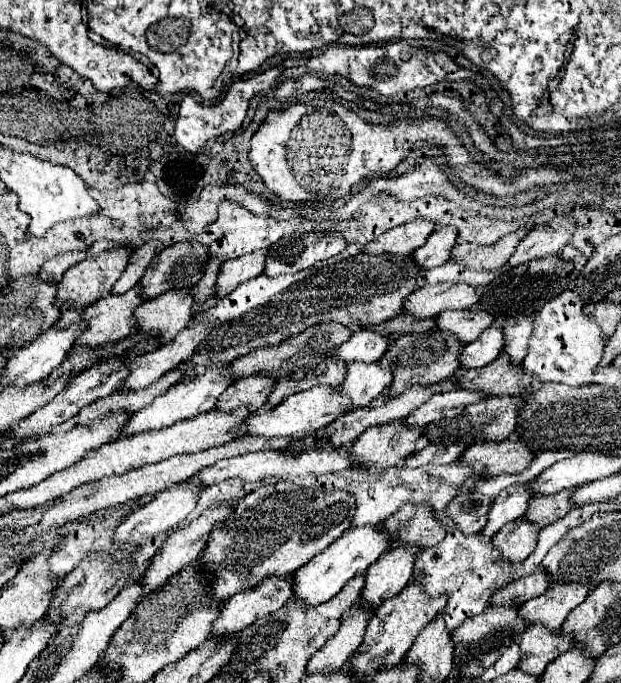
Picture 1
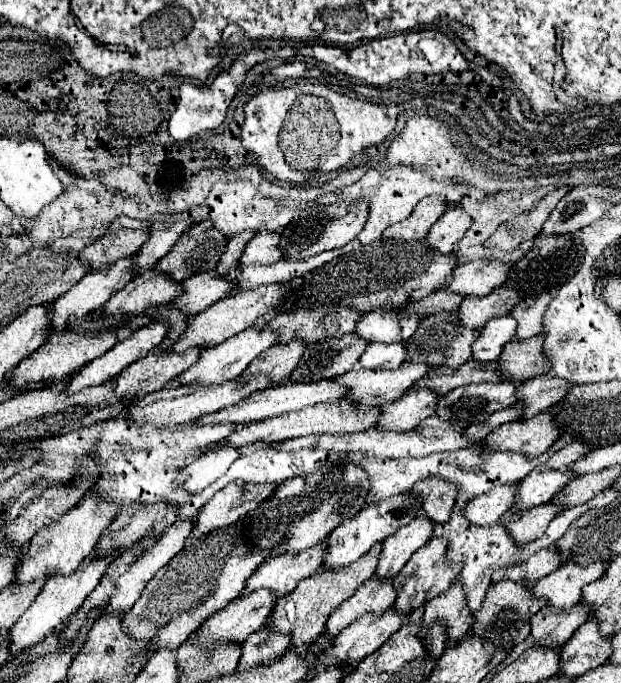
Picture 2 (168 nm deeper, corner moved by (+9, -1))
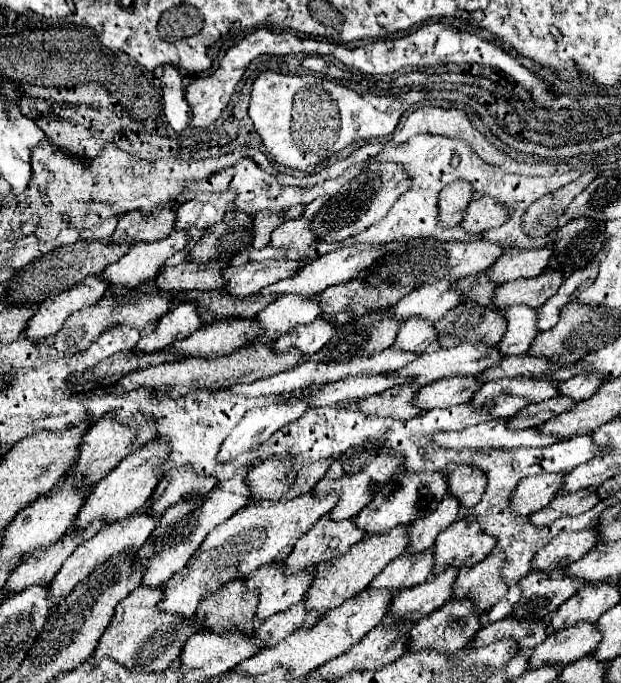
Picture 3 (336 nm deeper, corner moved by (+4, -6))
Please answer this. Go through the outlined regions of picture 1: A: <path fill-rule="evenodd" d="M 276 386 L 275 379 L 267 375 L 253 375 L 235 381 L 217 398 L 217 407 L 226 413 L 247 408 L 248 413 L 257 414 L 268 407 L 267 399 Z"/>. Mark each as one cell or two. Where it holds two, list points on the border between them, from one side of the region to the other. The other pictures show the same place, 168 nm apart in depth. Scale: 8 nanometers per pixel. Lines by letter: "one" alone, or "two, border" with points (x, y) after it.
A: one

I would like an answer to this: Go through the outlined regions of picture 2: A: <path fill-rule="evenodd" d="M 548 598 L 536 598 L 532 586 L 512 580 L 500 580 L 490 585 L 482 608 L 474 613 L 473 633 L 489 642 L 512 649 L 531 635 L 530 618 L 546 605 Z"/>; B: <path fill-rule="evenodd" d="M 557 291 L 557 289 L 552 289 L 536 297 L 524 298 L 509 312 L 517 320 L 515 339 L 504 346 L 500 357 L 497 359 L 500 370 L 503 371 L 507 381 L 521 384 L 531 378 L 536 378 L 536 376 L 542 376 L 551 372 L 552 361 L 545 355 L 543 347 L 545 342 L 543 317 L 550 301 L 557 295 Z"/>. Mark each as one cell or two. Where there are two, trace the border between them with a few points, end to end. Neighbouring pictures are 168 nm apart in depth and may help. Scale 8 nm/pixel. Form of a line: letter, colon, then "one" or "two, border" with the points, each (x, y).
A: one
B: two, border (542, 333), (536, 333), (525, 339), (515, 339)

